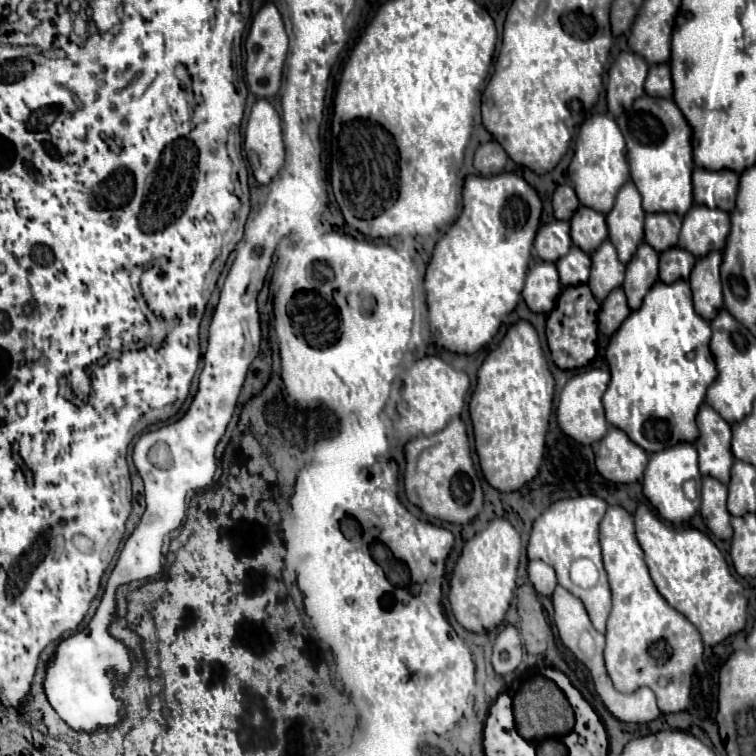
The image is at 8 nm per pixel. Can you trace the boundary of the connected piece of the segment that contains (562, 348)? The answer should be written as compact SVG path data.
M588 285L566 287L560 293L560 299L554 311L548 315L548 323L546 323L550 355L552 355L552 361L560 369L578 369L578 367L588 365L596 357L596 337L598 337L596 315L598 311L600 311L600 305L594 299Z

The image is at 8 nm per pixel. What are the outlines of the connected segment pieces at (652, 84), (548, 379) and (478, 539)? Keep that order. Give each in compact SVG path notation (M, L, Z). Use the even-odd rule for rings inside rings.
M666 63L650 65L644 89L652 97L672 99L672 75L670 75L670 67Z
M518 321L508 329L498 349L492 351L482 363L478 371L478 385L470 399L470 417L474 425L474 441L476 453L480 457L480 469L494 489L504 493L516 491L538 475L544 457L544 437L552 415L553 397L554 377L540 349L538 333L528 321Z
M494 519L490 525L466 541L450 581L450 605L458 623L470 633L496 629L512 603L516 587L516 569L520 555L520 535L506 519Z

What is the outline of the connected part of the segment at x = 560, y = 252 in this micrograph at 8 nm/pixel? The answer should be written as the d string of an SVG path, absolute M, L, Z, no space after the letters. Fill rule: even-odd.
M554 221L554 223L542 225L536 235L534 247L536 247L538 257L544 261L554 263L556 259L564 257L572 247L570 223L568 221Z

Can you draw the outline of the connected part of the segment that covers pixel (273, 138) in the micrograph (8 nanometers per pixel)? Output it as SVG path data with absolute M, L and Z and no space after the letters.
M258 99L252 107L244 133L244 149L258 183L268 183L284 163L280 117L266 99Z

